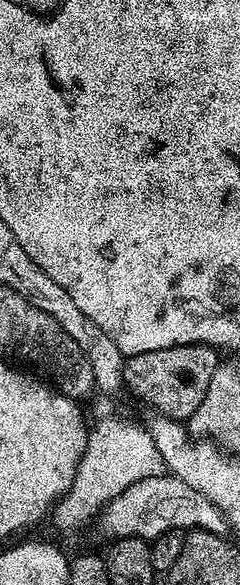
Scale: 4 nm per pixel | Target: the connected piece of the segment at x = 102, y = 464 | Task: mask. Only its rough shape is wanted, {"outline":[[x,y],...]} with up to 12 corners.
{"outline":[[145,425],[89,427],[52,511],[78,530],[124,488],[167,473]]}

